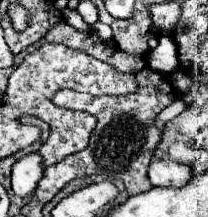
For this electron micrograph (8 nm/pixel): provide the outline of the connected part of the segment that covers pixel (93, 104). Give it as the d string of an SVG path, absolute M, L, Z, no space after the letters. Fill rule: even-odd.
M142 69L138 73L138 85L142 85L142 89L138 89L138 93L118 95L118 97L112 97L112 95L94 97L90 93L80 93L80 91L72 91L72 89L60 89L52 97L52 103L58 107L92 113L98 119L98 125L90 137L90 145L84 151L74 153L74 155L66 157L64 161L60 161L58 165L52 165L44 171L44 177L40 179L36 193L34 193L36 199L50 201L68 181L82 177L82 175L90 175L90 173L106 173L110 177L120 177L130 195L140 195L140 193L152 189L146 169L148 169L152 153L162 137L162 131L154 125L154 121L160 115L160 111L174 101L176 93L174 93L172 85L164 77L160 77L160 73L150 71L150 69L146 69L146 71Z

